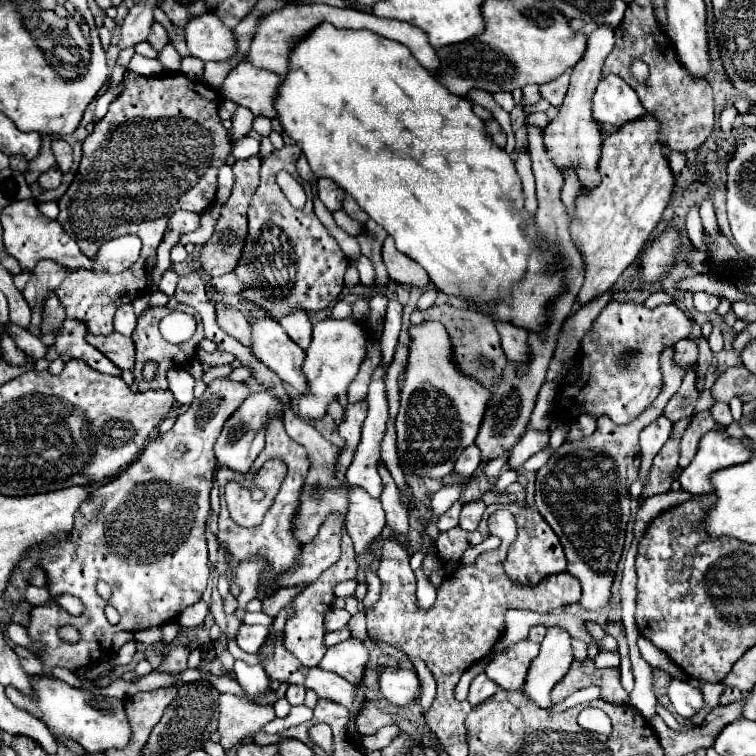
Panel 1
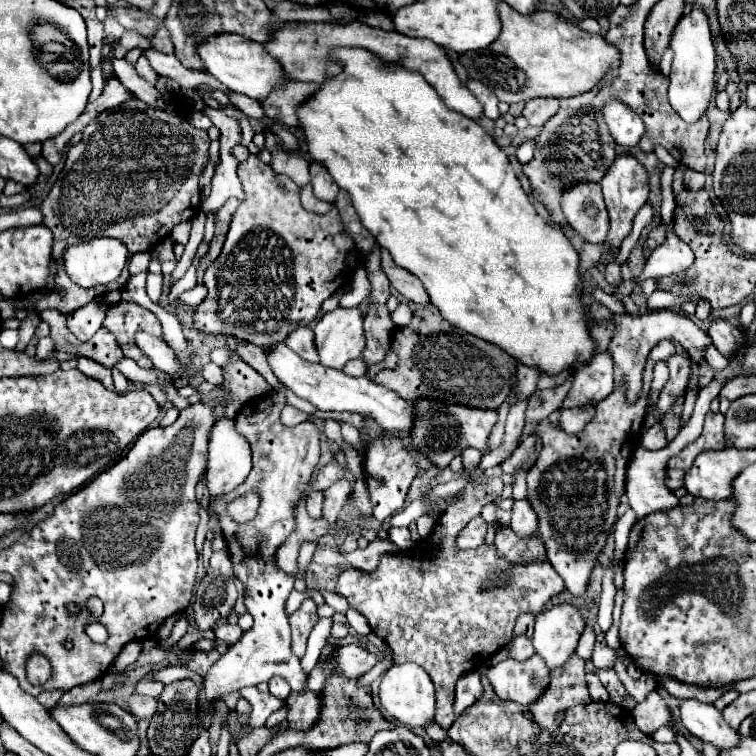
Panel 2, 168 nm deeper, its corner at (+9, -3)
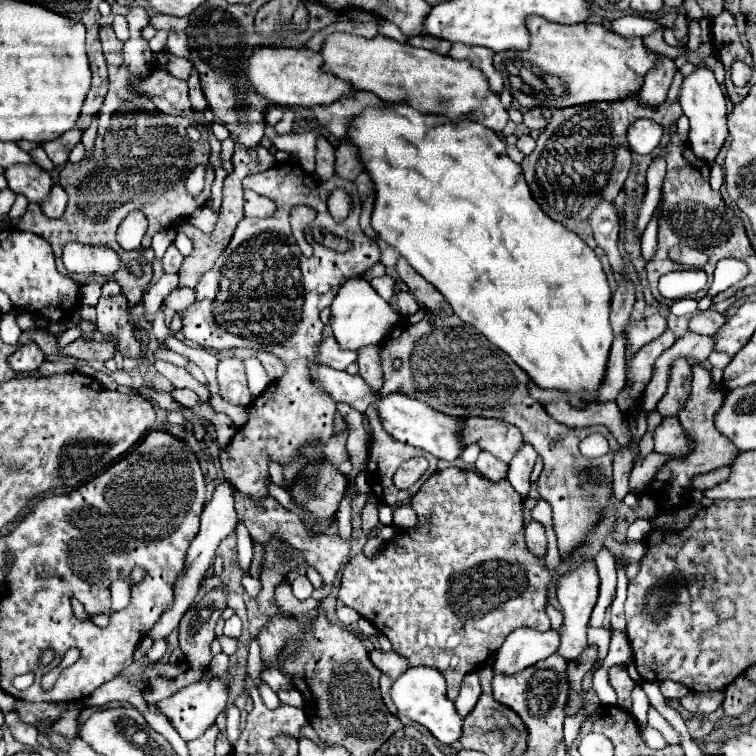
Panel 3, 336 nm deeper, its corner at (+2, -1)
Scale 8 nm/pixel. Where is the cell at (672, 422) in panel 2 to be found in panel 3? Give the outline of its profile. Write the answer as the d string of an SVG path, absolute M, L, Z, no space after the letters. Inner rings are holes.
M675 360L667 394L657 404L657 410L663 416L677 416L681 408L687 404L689 394L691 394L691 378L693 378L691 364L687 360Z

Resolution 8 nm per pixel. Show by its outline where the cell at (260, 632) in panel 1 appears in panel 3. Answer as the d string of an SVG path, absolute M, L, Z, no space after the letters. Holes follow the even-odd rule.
M233 616L233 618L225 620L223 634L225 636L231 636L231 638L239 638L241 636L241 618L239 616Z

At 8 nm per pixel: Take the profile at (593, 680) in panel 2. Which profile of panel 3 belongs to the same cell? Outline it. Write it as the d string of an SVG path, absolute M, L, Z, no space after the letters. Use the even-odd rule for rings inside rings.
M589 626L589 632L587 632L587 638L589 638L589 644L595 644L599 648L599 656L597 656L597 664L595 666L601 666L607 652L609 652L609 632L605 628L591 628Z

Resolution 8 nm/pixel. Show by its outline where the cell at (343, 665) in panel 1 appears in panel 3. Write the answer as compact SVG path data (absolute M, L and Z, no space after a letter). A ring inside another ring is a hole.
M371 650L371 652L369 652L369 660L371 660L383 674L387 674L387 676L393 678L393 680L395 680L397 676L401 676L401 674L409 668L407 660L403 660L403 656L395 654L395 652Z

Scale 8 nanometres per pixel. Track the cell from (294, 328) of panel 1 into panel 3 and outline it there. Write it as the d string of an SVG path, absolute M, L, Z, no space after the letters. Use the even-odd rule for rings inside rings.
M333 336L323 338L317 346L317 360L319 364L331 366L335 370L345 370L351 362L357 360L357 352L343 352Z

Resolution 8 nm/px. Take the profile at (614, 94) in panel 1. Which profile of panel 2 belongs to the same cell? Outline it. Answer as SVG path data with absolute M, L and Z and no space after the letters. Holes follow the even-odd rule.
M608 102L604 106L604 120L612 138L626 148L634 148L644 136L644 122L622 102Z

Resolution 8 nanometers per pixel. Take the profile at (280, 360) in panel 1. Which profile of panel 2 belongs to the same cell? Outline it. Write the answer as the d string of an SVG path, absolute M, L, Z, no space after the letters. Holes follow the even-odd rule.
M286 344L274 346L270 352L266 352L268 364L272 366L274 374L298 396L308 400L318 410L336 410L336 412L358 412L364 418L372 418L376 424L382 426L386 432L400 432L404 436L410 436L412 422L416 418L414 406L408 400L402 400L396 392L372 382L368 376L348 376L342 370L328 370L320 364L310 364L302 360L298 354L294 354Z

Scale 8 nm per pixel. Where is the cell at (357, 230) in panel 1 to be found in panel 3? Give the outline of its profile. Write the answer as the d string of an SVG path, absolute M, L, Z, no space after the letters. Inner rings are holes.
M371 344L359 350L359 376L369 380L371 388L381 388L383 368L381 368L381 344Z

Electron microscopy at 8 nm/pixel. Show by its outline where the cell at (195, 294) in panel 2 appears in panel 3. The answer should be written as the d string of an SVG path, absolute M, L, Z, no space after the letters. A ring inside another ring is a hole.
M175 288L167 298L165 298L165 304L167 308L179 312L179 310L185 310L189 308L189 304L195 300L195 292L191 288Z

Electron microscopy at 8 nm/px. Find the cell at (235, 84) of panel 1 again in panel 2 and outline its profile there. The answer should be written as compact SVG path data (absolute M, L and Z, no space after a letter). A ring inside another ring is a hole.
M288 82L272 90L272 94L260 102L264 108L264 114L268 120L284 124L288 128L300 126L296 118L296 106L308 98L308 94L314 94L320 86L318 84L306 84L306 82Z

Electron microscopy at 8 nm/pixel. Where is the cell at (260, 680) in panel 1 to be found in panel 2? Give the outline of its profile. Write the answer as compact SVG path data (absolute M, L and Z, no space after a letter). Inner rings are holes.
M244 688L244 690L240 690L240 694L242 694L242 698L246 698L252 704L252 712L250 712L250 720L248 720L248 726L252 726L252 728L264 726L264 722L268 720L268 716L272 712L286 706L286 702L280 702L272 694L262 694L256 688Z

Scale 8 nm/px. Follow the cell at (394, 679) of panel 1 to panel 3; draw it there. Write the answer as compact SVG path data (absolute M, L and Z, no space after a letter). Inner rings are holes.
M415 666L415 668L407 668L391 686L391 700L397 706L399 714L407 716L413 722L419 722L421 726L425 726L439 742L443 744L451 744L455 740L459 740L461 736L461 716L457 714L453 702L447 698L447 690L445 690L445 678L429 666Z

